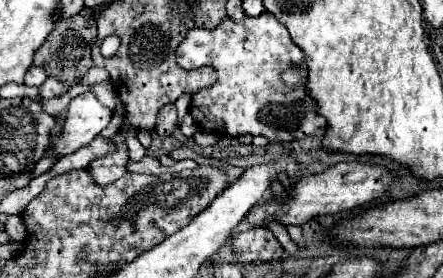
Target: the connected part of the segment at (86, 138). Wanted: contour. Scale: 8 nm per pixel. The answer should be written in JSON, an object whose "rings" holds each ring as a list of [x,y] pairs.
{"rings":[[[91,91],[77,95],[67,109],[65,125],[59,139],[53,139],[45,155],[57,159],[75,153],[77,149],[89,145],[111,121],[111,111],[103,107]]]}

